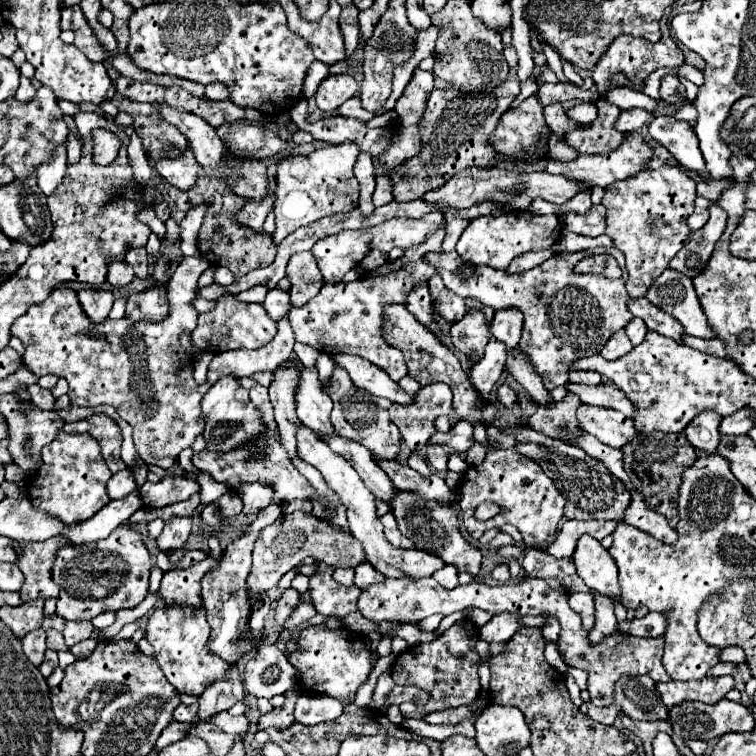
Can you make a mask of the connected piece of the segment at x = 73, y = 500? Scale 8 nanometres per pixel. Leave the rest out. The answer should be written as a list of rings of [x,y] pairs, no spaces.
[[[63,433],[43,447],[43,467],[37,475],[27,483],[27,497],[39,509],[63,525],[79,525],[93,517],[99,509],[109,503],[109,495],[105,495],[105,483],[111,479],[111,471],[101,455],[99,443],[87,433]]]

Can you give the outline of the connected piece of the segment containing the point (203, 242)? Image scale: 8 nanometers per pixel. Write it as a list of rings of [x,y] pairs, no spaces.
[[[201,173],[197,183],[189,191],[171,189],[169,197],[175,199],[175,207],[181,213],[191,211],[195,205],[203,205],[203,203],[207,205],[205,221],[203,221],[201,231],[199,231],[199,253],[201,253],[201,257],[209,259],[209,263],[213,267],[225,265],[227,269],[233,271],[235,277],[241,277],[241,275],[249,273],[251,269],[265,267],[265,265],[273,263],[277,247],[275,247],[271,235],[263,233],[263,231],[253,231],[251,227],[245,227],[235,219],[235,215],[247,203],[247,199],[231,192],[231,189],[225,183],[221,183],[217,179],[211,179],[205,173]]]

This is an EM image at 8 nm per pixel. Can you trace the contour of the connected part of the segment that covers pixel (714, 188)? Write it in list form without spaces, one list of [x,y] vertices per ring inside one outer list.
[[[689,173],[689,177],[693,177],[693,179],[697,181],[697,193],[699,193],[701,197],[709,199],[709,201],[721,197],[721,193],[733,185],[733,183],[729,183],[729,179],[721,179],[721,181],[711,181],[711,183],[707,183],[707,181],[703,181],[699,175],[695,175],[695,173]]]

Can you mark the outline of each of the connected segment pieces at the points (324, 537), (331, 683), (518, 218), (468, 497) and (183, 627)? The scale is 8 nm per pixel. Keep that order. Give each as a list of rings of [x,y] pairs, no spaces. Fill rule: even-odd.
[[[295,511],[291,515],[283,513],[273,525],[265,527],[253,549],[253,569],[247,577],[249,605],[251,611],[263,605],[263,595],[277,585],[281,575],[301,563],[305,557],[313,557],[315,561],[323,561],[333,567],[357,567],[365,561],[365,551],[359,539],[353,539],[351,531],[337,531],[333,523],[321,523],[321,519],[313,519],[313,515],[305,515],[303,511]]]
[[[309,627],[303,629],[299,639],[297,639],[297,651],[289,653],[289,663],[293,663],[295,671],[297,671],[297,689],[301,693],[321,693],[321,695],[329,695],[339,699],[343,705],[351,703],[355,697],[355,691],[361,683],[365,683],[365,679],[371,673],[371,657],[375,657],[375,653],[371,653],[361,635],[353,633],[345,627],[341,629],[325,629],[325,627]]]
[[[509,211],[501,217],[473,219],[461,233],[457,253],[463,261],[473,265],[487,265],[493,269],[505,269],[509,263],[527,251],[549,249],[561,237],[561,221],[557,215],[535,215],[531,211]]]
[[[473,423],[473,429],[475,429],[473,431],[475,441],[485,445],[487,455],[485,455],[485,461],[481,465],[471,465],[461,475],[461,483],[459,483],[461,499],[457,501],[457,505],[461,509],[463,527],[467,529],[467,533],[473,539],[479,539],[483,535],[483,531],[511,523],[521,531],[527,547],[545,547],[545,543],[553,541],[553,535],[557,531],[557,523],[563,517],[565,497],[557,491],[555,483],[543,473],[543,469],[533,459],[525,459],[523,455],[517,453],[515,447],[493,449],[485,437],[483,423]],[[485,501],[499,505],[501,511],[489,521],[479,521],[475,517],[475,509],[477,509],[477,505],[481,505]]]
[[[157,607],[147,621],[145,635],[155,649],[155,659],[159,663],[159,667],[163,669],[167,681],[173,687],[177,687],[179,693],[201,695],[203,689],[209,683],[221,679],[225,669],[229,667],[227,661],[209,653],[209,649],[207,649],[209,631],[211,629],[205,621],[203,609],[193,611],[189,607]]]

